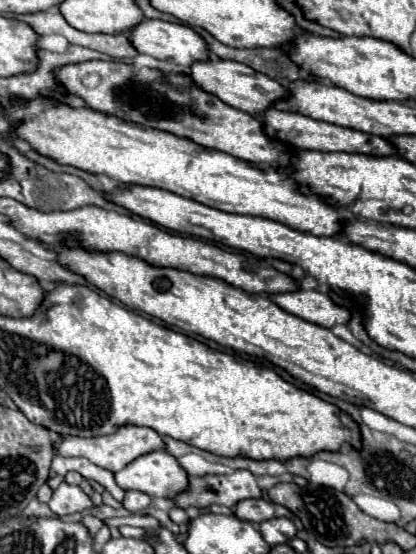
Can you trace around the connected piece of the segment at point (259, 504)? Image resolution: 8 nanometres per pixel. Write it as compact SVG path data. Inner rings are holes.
M242 499L240 503L236 503L232 511L240 521L248 521L254 525L272 517L292 517L292 513L286 507L270 503L266 499Z

